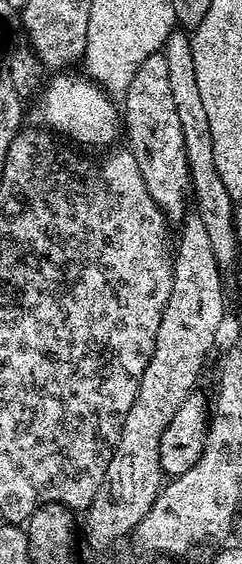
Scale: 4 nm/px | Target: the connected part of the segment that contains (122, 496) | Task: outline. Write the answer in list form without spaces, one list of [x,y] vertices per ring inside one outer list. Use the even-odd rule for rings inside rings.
[[[191,209],[183,217],[179,243],[175,245],[173,253],[173,273],[171,295],[168,296],[167,305],[164,307],[163,319],[160,320],[158,334],[155,339],[155,348],[147,368],[140,379],[139,391],[136,392],[135,401],[127,416],[123,419],[123,427],[120,428],[119,443],[112,453],[111,462],[107,465],[107,472],[99,483],[95,493],[95,499],[86,510],[85,535],[88,543],[93,547],[105,547],[117,539],[132,534],[139,522],[147,515],[164,484],[165,476],[162,465],[159,463],[159,444],[163,432],[171,423],[172,416],[179,411],[180,404],[187,399],[196,385],[207,355],[215,341],[219,327],[225,313],[225,295],[223,293],[223,281],[221,279],[221,266],[216,261],[213,253],[213,245],[203,224],[199,211]]]

